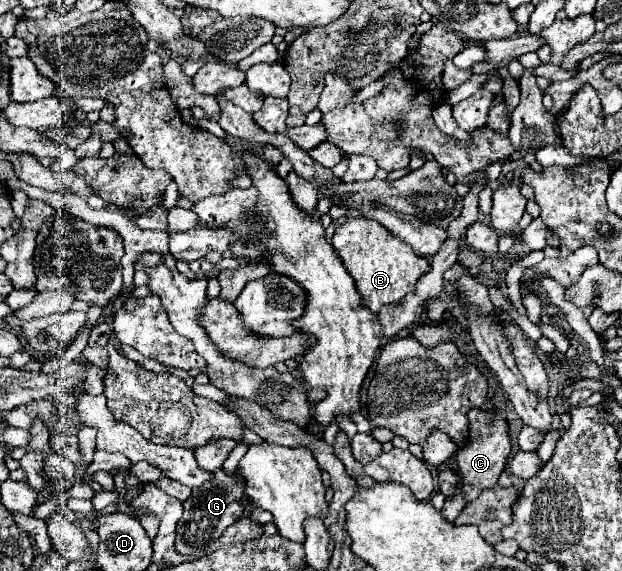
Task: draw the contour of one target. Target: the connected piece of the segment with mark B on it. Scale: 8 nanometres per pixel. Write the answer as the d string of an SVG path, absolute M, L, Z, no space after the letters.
M352 218L340 224L332 238L332 246L348 274L354 278L356 290L362 296L362 306L370 308L374 314L378 314L386 304L400 304L406 294L414 292L420 276L430 268L428 258L418 256L410 244L402 242L380 222L370 218Z

